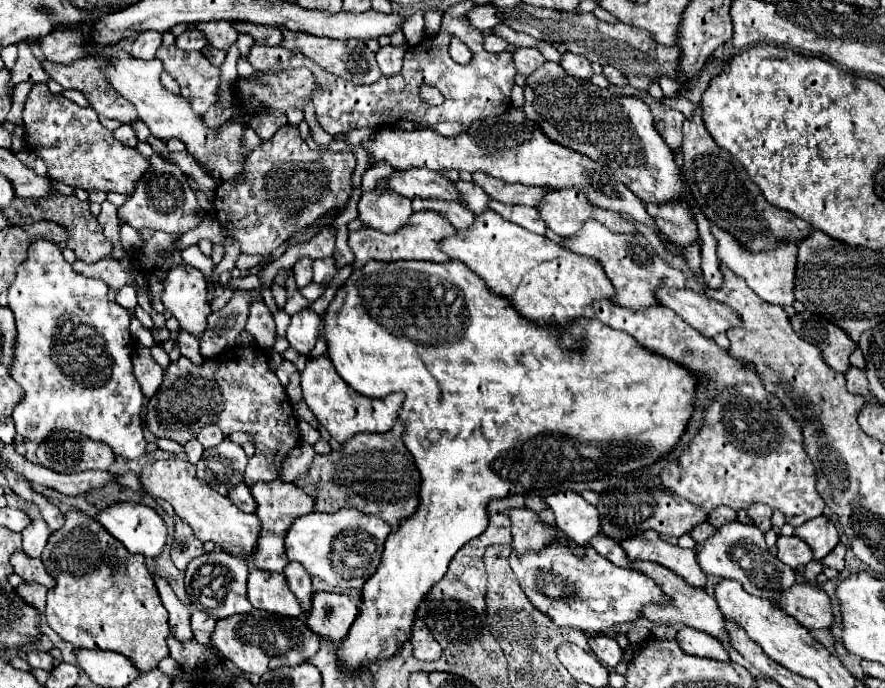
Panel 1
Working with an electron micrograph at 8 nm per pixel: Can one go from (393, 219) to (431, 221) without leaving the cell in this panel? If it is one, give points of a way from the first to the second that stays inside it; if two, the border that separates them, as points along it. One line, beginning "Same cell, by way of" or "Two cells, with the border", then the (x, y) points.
Two cells, with the border (368, 227), (388, 235), (393, 235), (400, 232), (401, 228), (404, 228), (409, 223), (409, 218), (411, 218), (414, 212)

